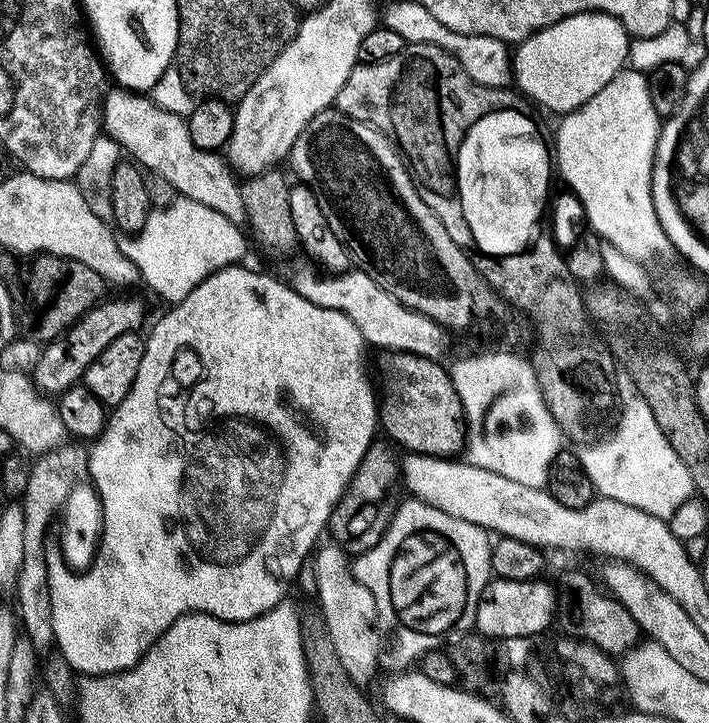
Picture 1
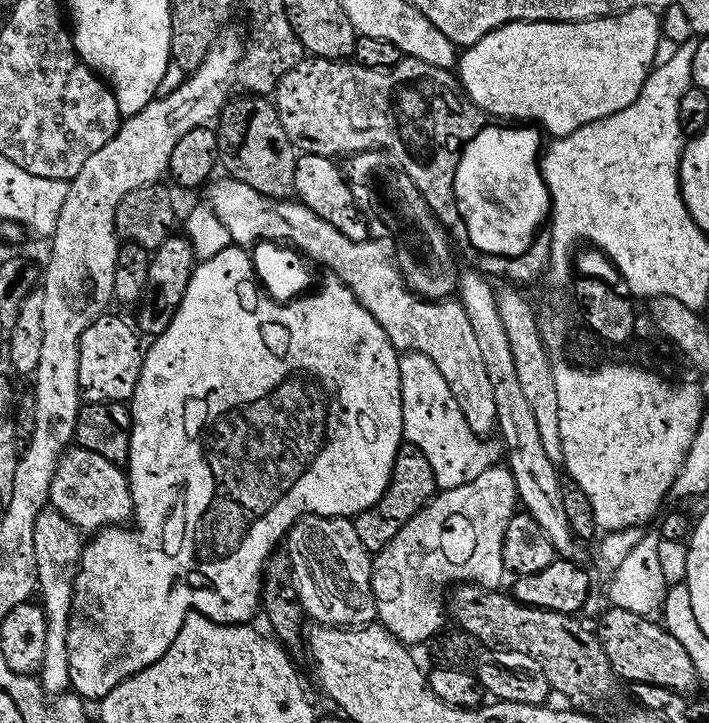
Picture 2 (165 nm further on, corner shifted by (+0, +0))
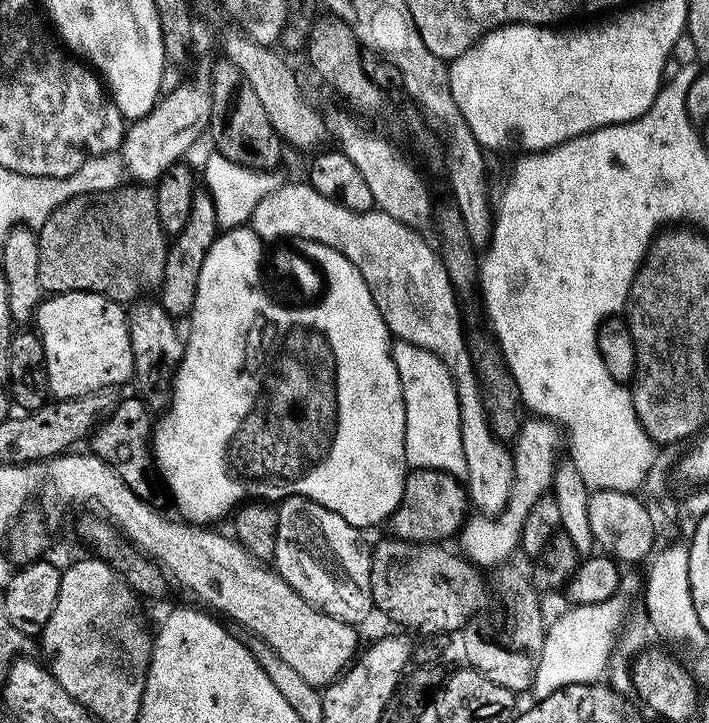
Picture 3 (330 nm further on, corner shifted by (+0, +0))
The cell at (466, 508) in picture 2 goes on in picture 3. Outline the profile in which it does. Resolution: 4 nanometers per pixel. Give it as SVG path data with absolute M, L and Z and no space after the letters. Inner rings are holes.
M547 418L525 419L524 425L518 430L516 439L510 444L516 477L512 480L507 508L499 516L469 515L465 519L464 527L458 533L458 541L460 540L461 546L464 547L463 555L473 564L484 570L492 567L495 569L507 561L504 559L512 551L514 553L517 551L522 534L522 522L526 522L526 514L530 514L538 498L549 495L558 457L561 455L559 454L560 436L562 440L561 429Z

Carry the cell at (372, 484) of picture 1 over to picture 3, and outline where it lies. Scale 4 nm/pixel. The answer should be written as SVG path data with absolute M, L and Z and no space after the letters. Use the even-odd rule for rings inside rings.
M417 468L404 477L402 498L390 517L391 535L411 544L444 542L447 536L455 537L459 533L469 512L468 493L457 477L433 468Z

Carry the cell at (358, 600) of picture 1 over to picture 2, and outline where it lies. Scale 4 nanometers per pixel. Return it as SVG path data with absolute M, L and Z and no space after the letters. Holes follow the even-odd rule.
M309 513L296 520L288 531L286 551L291 558L300 604L313 623L323 627L357 627L375 621L372 556L359 542L351 519Z

